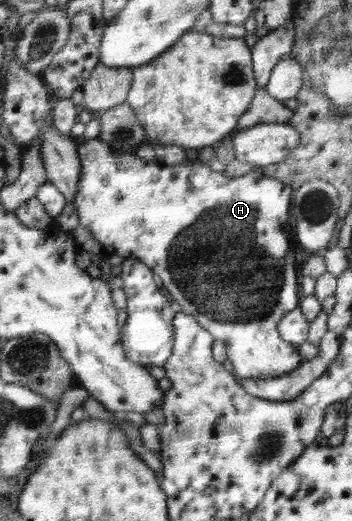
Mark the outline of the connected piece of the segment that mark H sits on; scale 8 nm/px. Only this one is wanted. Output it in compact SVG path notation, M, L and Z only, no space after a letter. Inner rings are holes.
M99 137L79 139L77 140L77 148L81 169L77 193L74 199L74 206L79 216L79 224L82 224L82 226L85 226L90 230L90 234L98 240L108 257L118 255L122 256L124 259L135 258L136 260L143 261L144 264L148 265L148 268L153 268L158 279L160 279L160 282L171 292L172 299L180 304L181 310L190 316L196 317L196 320L199 320L199 323L203 325L205 329L208 329L212 333L212 336L215 336L216 340L222 340L222 342L224 342L228 355L227 364L238 376L241 376L241 378L276 378L277 376L287 375L289 372L295 371L297 369L296 364L298 364L298 366L302 364L302 358L300 358L300 354L298 354L298 350L296 350L297 346L285 341L282 337L282 333L279 331L279 323L282 322L283 316L286 316L290 311L294 311L295 308L299 306L301 300L298 292L298 280L296 280L296 260L294 260L294 258L286 258L286 256L290 256L290 252L286 252L286 248L288 248L288 234L290 234L290 228L288 228L288 208L290 208L290 196L292 196L292 190L290 190L291 186L284 184L283 181L280 181L275 177L266 176L260 168L254 168L252 171L247 172L242 176L238 176L238 178L232 178L224 172L216 172L215 170L212 170L208 164L200 162L199 160L196 160L195 162L190 162L188 160L186 163L172 166L160 162L153 163L152 160L144 160L137 157L135 154L116 153L112 150L111 145L104 143Z

